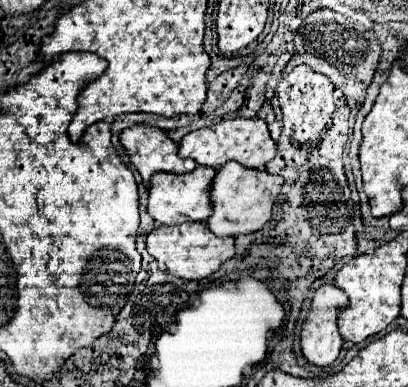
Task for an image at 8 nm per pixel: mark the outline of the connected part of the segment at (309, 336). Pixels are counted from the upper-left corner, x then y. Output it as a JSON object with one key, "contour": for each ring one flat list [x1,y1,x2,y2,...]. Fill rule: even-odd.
{"contour":[[322,285,320,289,316,289,314,299,312,299,312,309,308,313,308,319,304,321,302,327,302,335,300,335,300,343,304,349,304,357,308,359,308,363,318,365,318,367,326,367,332,365,342,349,342,337,338,333,338,311,348,303,348,297,342,289,338,289,336,285]]}

